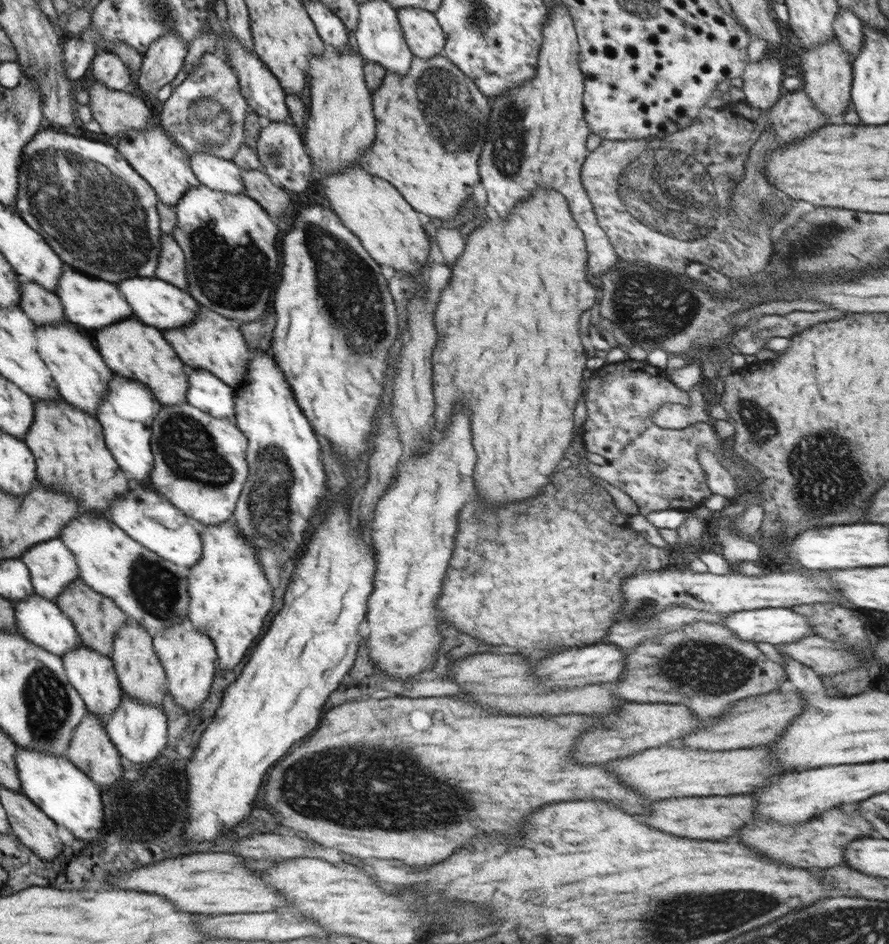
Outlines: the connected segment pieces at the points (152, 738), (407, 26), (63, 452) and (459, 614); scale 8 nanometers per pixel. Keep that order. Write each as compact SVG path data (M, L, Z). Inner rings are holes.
M124 695L113 716L104 725L124 760L128 764L130 762L142 764L156 758L164 750L164 746L168 746L166 744L168 715L165 710L158 709L156 705L144 704L132 697Z
M400 8L397 16L414 57L429 59L444 54L445 34L435 14L422 8Z
M65 399L59 401L34 400L34 424L26 432L24 442L36 456L38 480L56 490L64 490L82 502L88 513L108 518L109 506L113 500L128 494L131 483L126 472L118 468L112 452L105 443L104 428L98 419L75 407ZM104 434L104 436L102 436ZM130 484L130 486L128 486Z
M578 466L568 467L562 471L550 474L550 485L544 486L542 490L534 496L534 498L526 498L520 502L512 502L508 504L508 512L506 506L498 506L496 508L484 508L472 500L468 502L460 516L458 516L458 534L455 536L454 556L452 556L452 568L446 570L446 578L442 584L442 594L437 598L436 608L440 610L440 616L450 622L454 628L458 628L460 632L466 632L474 638L479 638L486 644L491 644L499 649L512 652L521 658L525 658L526 662L536 663L540 657L549 656L558 650L570 650L584 645L590 645L598 642L616 622L617 614L621 606L625 603L625 596L621 589L623 578L635 575L643 570L662 570L673 566L671 551L663 549L648 543L644 537L631 528L631 516L620 513L612 497L602 486L588 479L586 474L581 474ZM496 512L498 512L498 542L496 542Z

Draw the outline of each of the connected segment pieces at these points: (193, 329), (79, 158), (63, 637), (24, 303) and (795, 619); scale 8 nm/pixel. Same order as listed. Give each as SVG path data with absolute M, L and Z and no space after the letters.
M200 306L198 314L192 322L180 328L164 331L164 337L173 345L174 350L181 357L181 361L186 364L186 368L207 370L234 390L245 383L252 354L250 354L242 334L224 315Z
M47 127L22 148L18 182L15 206L22 210L22 219L26 218L34 230L42 230L58 246L68 267L114 284L129 278L155 276L161 254L160 197L118 148L102 142L102 138L86 138L86 132L70 134L70 130Z
M34 592L30 596L14 602L13 609L15 610L17 632L24 635L30 642L44 647L60 658L64 653L68 653L82 644L73 621L65 614L65 611L57 606L56 602Z
M20 276L18 278L21 279L21 301L18 305L36 323L36 326L53 325L62 321L69 322L56 293Z
M788 607L733 612L723 618L723 625L740 640L753 643L777 645L814 635L808 619Z

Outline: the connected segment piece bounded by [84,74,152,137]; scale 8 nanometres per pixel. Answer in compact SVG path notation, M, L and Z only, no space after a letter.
M87 74L85 89L90 96L89 108L94 120L108 136L125 134L128 129L148 127L151 111L140 97L124 91L110 90Z

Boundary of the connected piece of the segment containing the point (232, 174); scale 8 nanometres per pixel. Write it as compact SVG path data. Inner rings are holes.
M194 151L190 155L194 174L206 186L230 194L245 194L241 168L234 160L212 154L210 151Z

